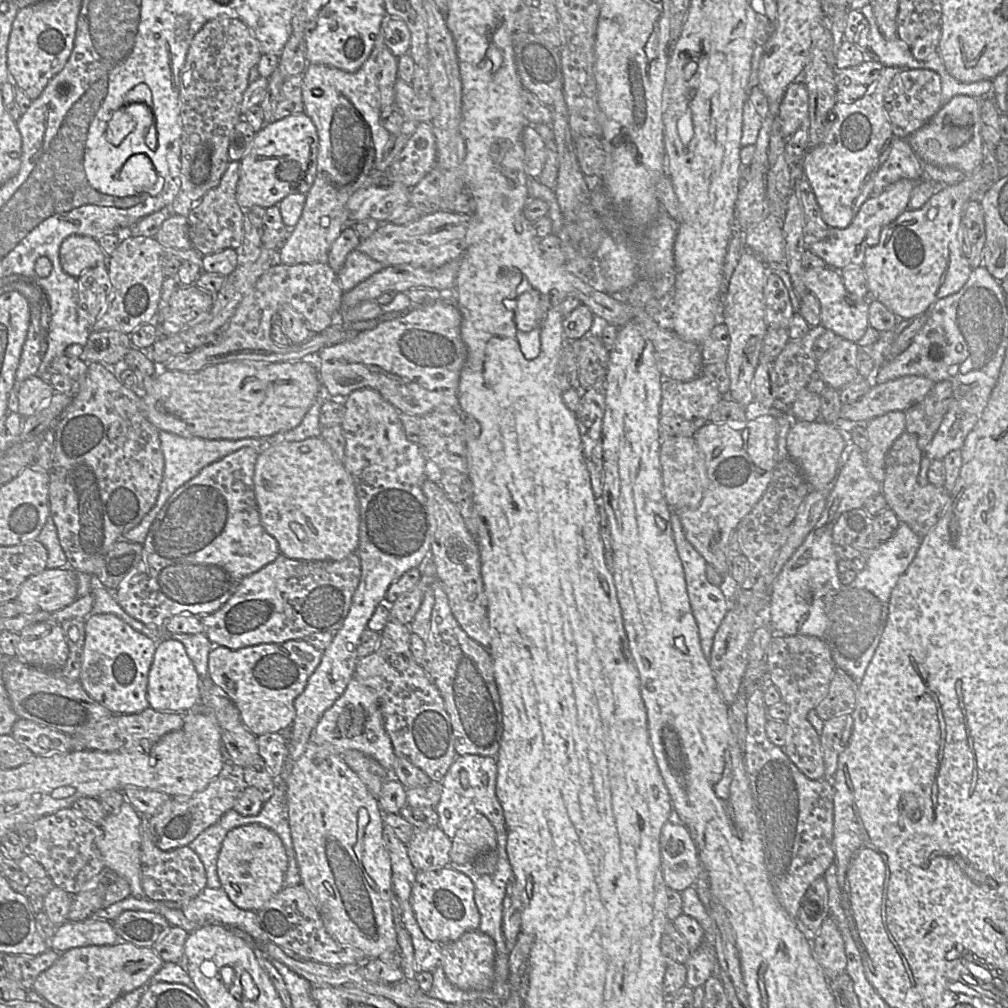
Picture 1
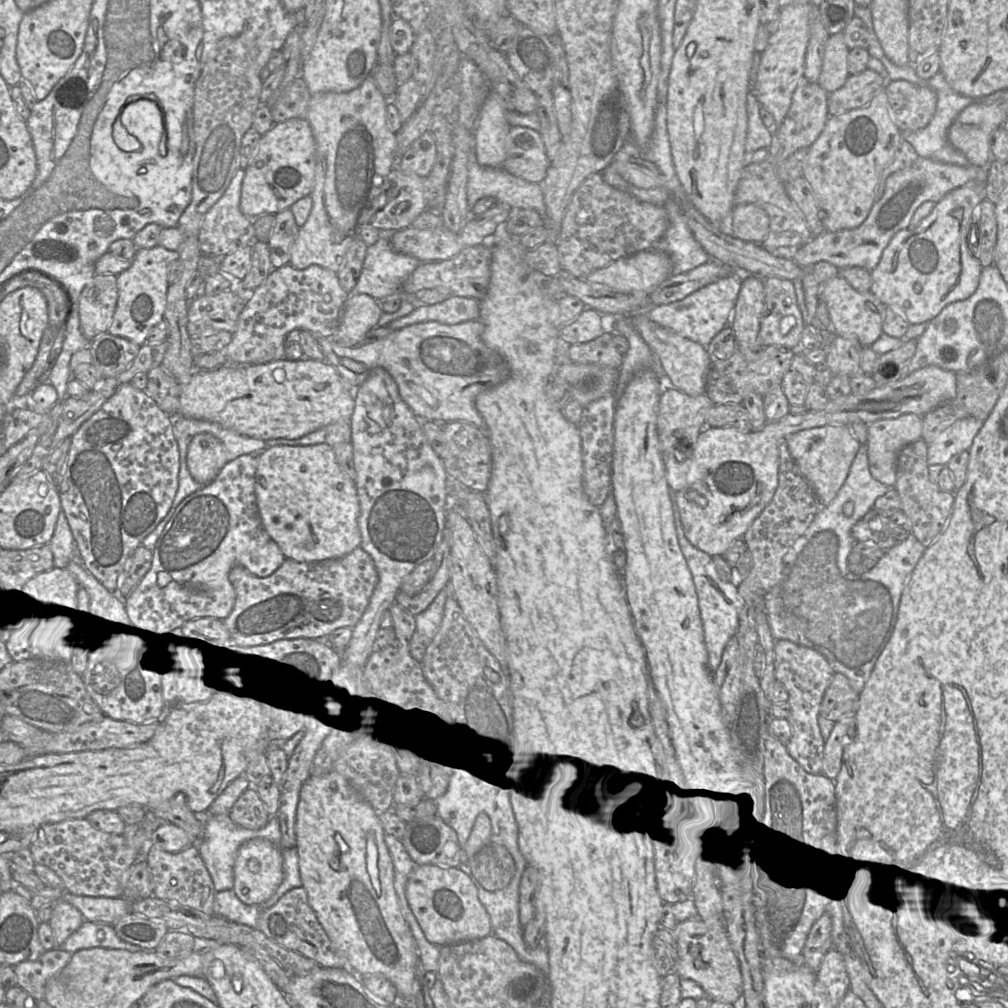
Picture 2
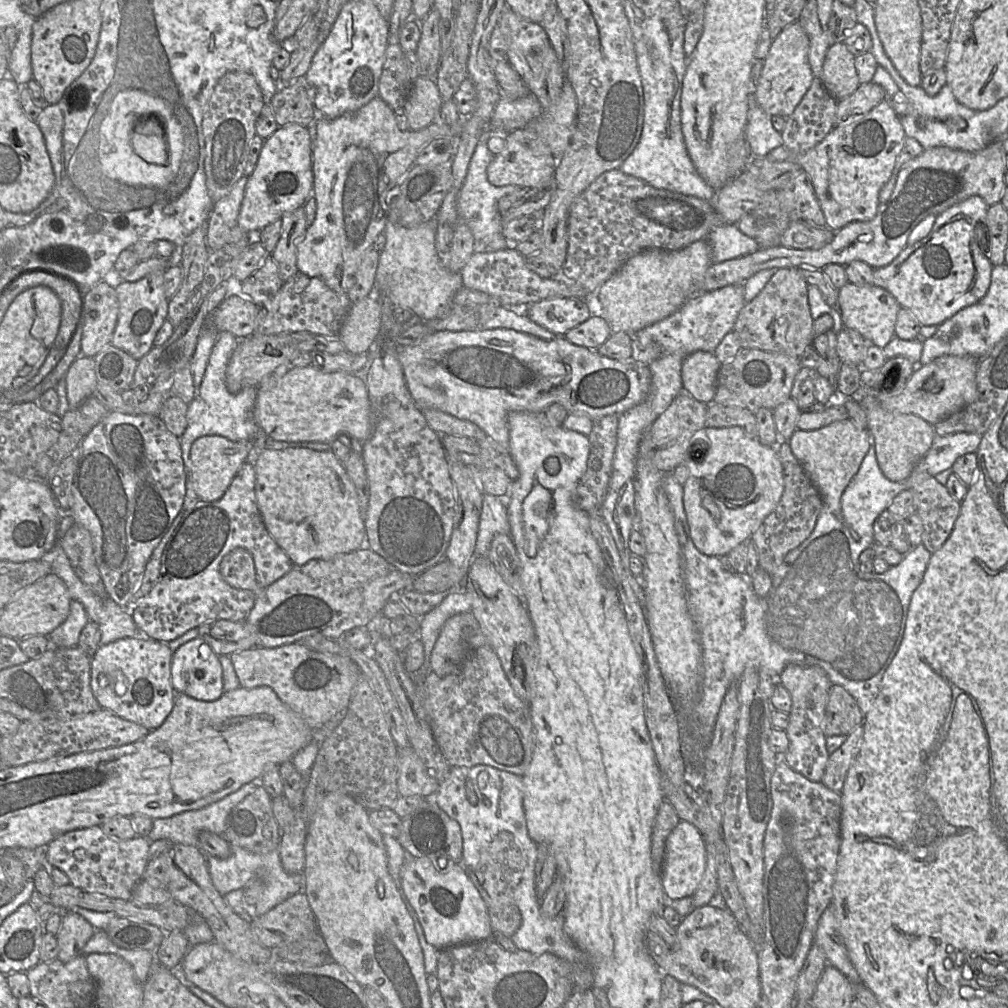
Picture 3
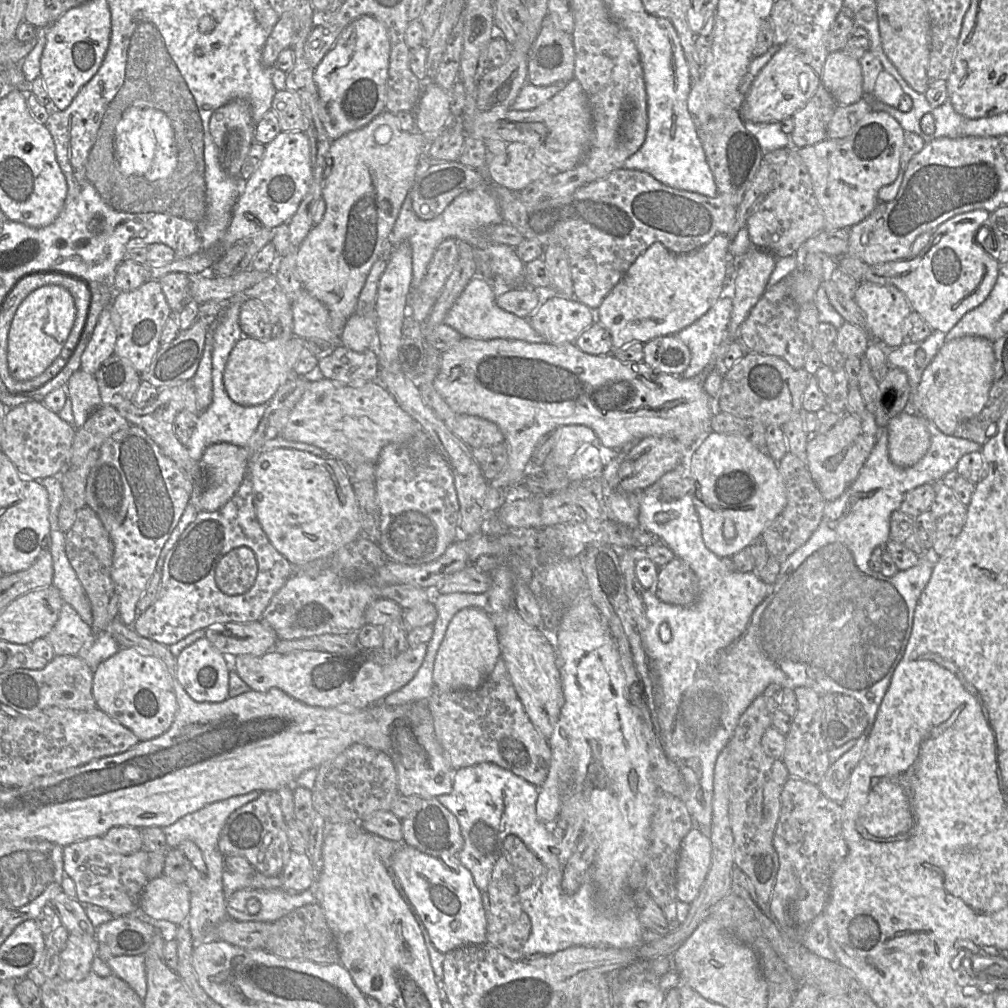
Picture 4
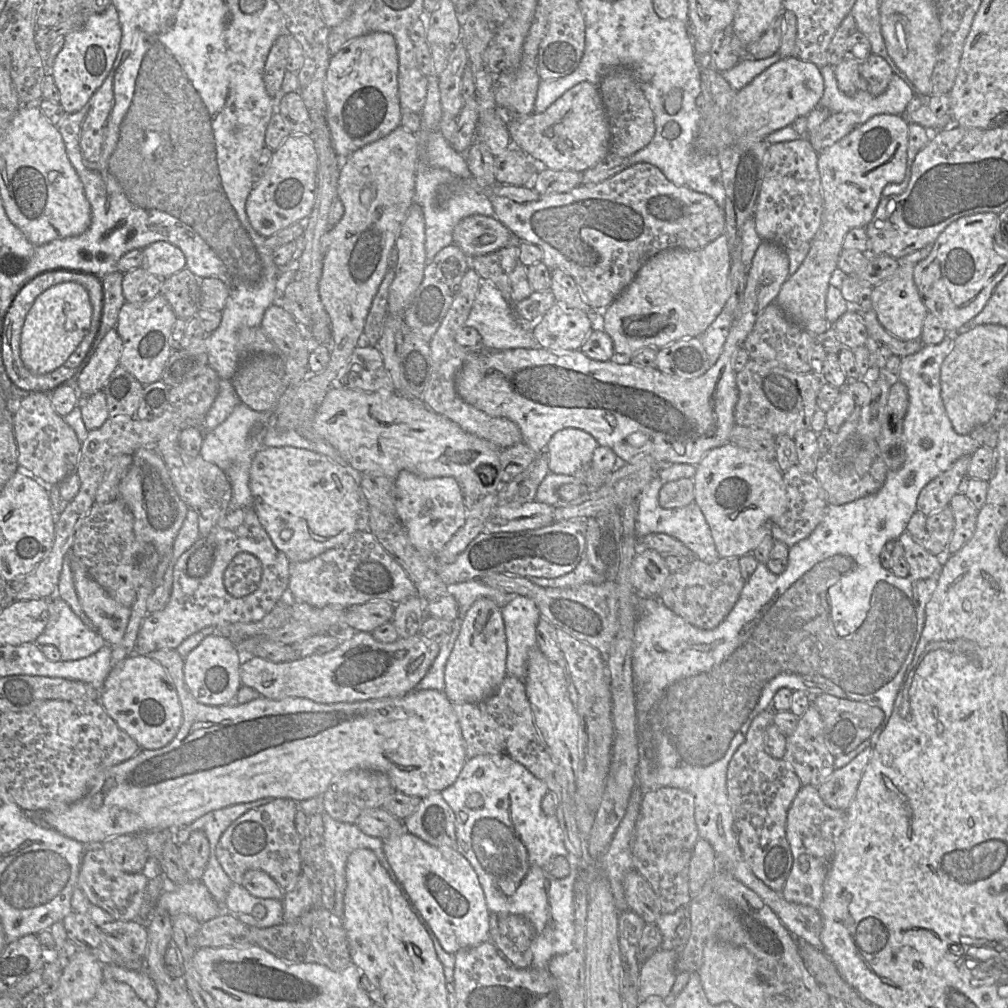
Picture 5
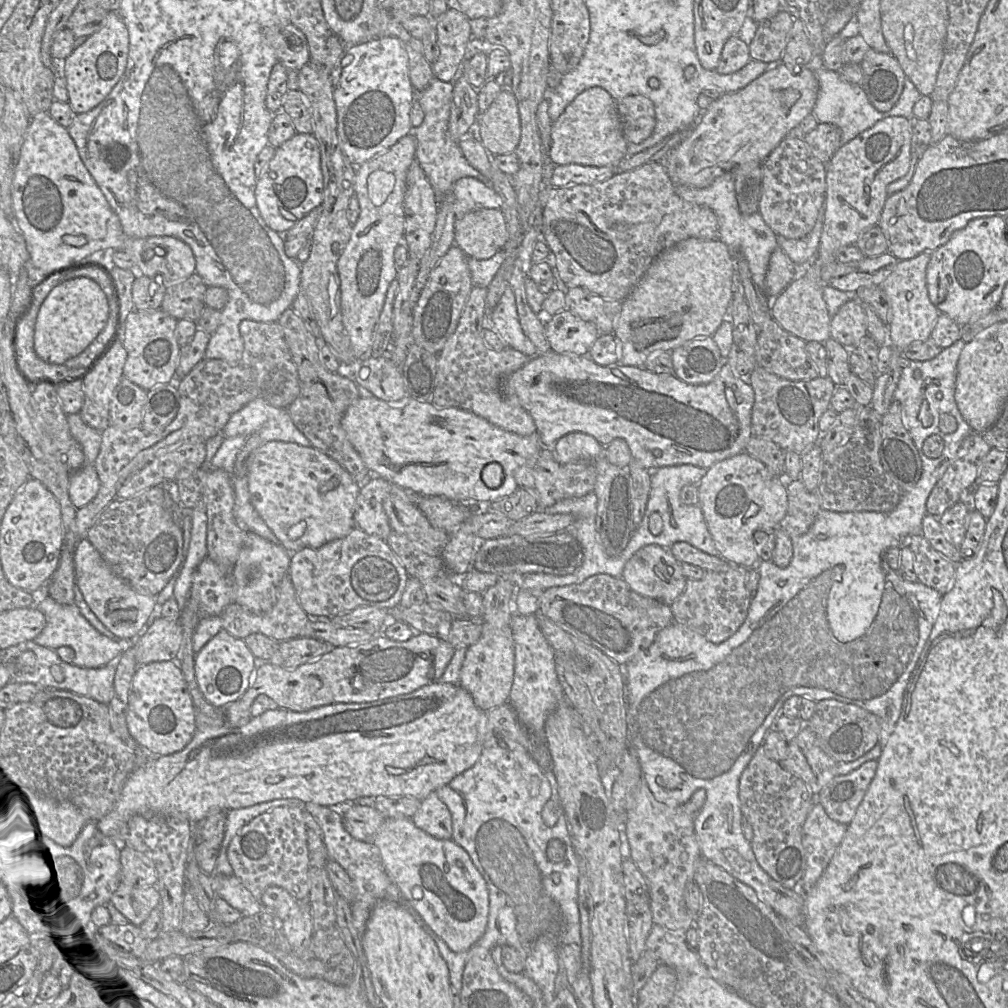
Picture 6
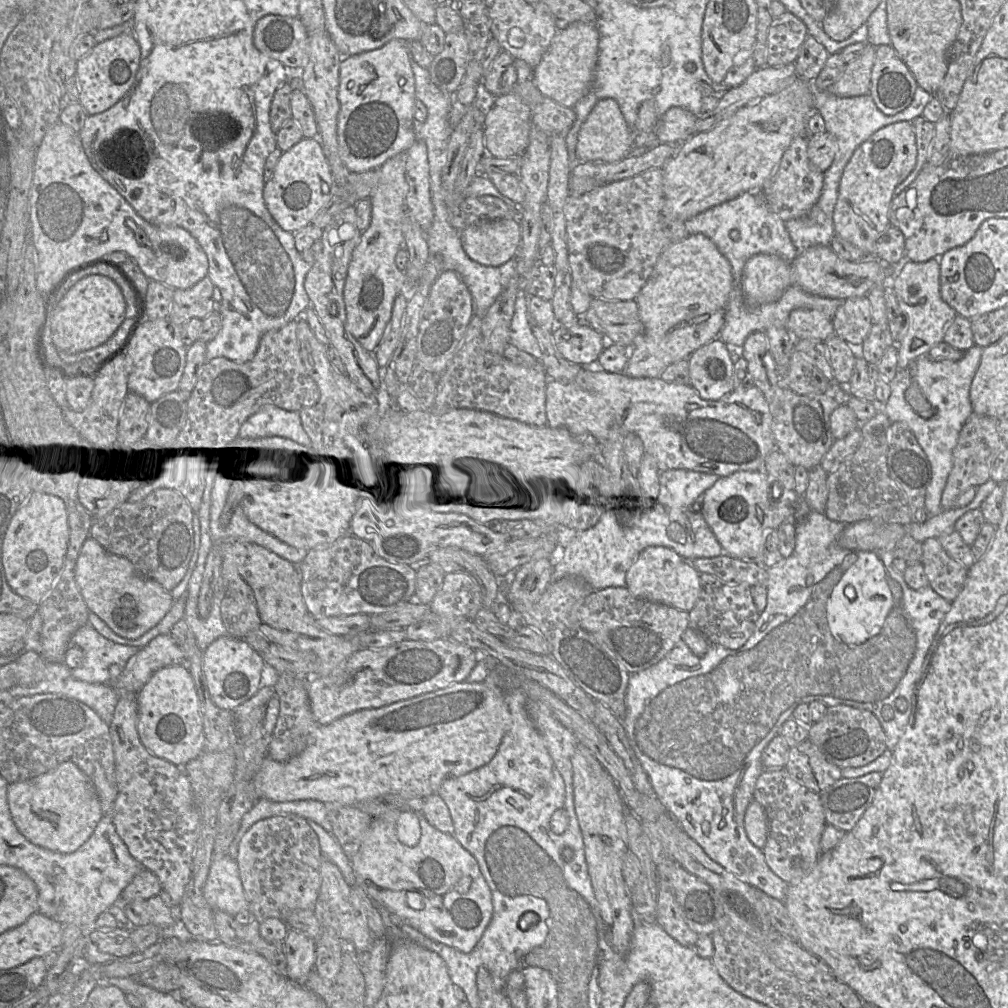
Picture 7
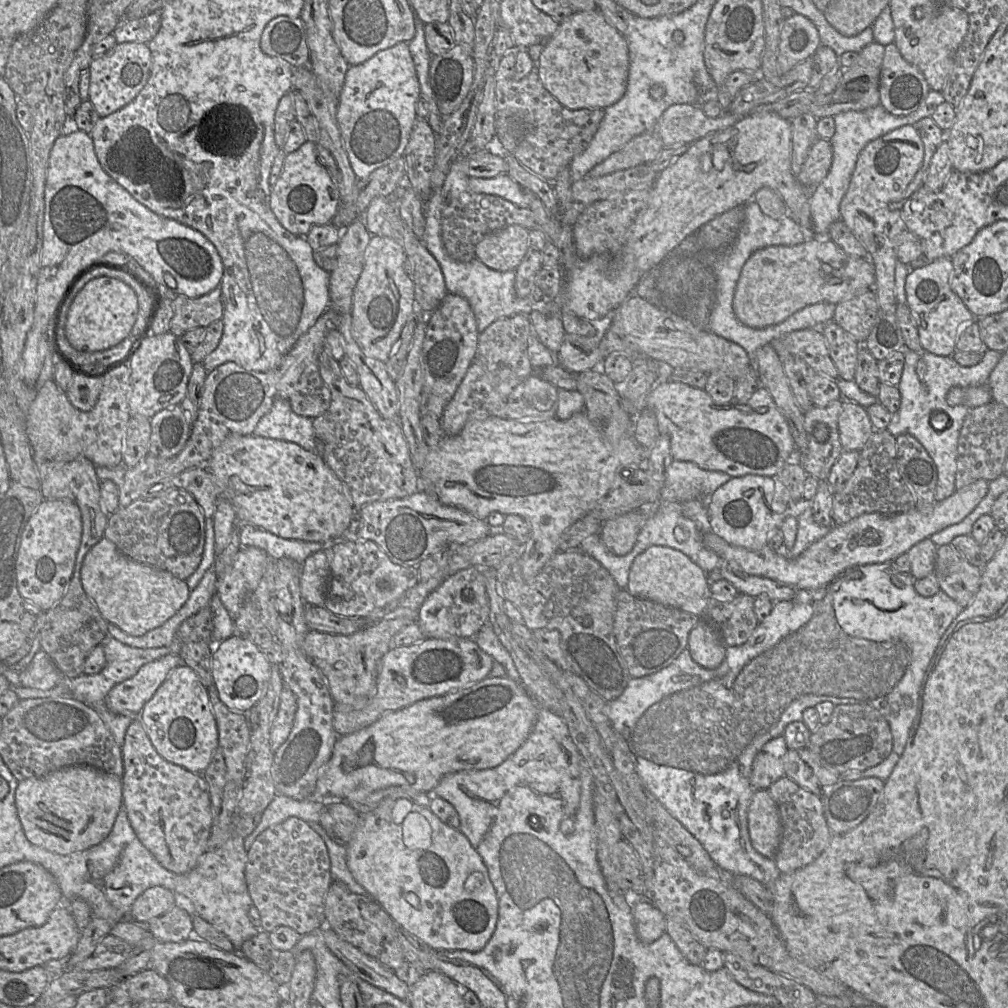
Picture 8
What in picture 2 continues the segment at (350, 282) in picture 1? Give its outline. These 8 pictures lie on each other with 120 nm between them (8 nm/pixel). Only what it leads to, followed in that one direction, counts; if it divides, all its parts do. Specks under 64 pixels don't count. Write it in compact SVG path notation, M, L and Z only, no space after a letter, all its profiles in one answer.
M389 234L368 246L353 293L367 294L378 301L402 294L405 281L423 263L413 256L395 252Z

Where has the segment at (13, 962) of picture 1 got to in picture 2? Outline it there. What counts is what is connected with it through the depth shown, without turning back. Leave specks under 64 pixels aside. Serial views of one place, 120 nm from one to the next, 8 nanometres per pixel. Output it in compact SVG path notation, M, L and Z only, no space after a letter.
M61 948L44 951L33 961L22 961L13 969L16 974L17 985L28 992L36 1000L45 999L45 985L68 964L72 957L71 952Z

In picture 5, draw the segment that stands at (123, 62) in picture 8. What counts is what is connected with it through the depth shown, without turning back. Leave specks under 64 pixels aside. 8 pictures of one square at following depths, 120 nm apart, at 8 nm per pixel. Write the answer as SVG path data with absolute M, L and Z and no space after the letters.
M110 4L102 13L90 13L83 29L64 36L51 76L60 93L59 103L67 114L81 110L103 84L116 61L122 37L118 12Z

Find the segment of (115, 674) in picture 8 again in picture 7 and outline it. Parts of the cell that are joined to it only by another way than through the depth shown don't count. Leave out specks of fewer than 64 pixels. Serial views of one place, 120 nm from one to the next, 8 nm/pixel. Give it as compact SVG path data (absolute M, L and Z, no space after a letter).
M90 623L75 632L71 645L81 648L84 653L82 665L72 669L74 678L96 684L112 684L110 666L116 664L123 669L128 660L140 649L107 639Z

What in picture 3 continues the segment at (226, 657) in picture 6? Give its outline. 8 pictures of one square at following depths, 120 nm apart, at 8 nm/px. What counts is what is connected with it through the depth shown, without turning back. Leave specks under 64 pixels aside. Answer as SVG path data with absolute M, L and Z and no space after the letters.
M201 638L190 640L173 652L170 670L176 693L214 701L224 692L219 656Z

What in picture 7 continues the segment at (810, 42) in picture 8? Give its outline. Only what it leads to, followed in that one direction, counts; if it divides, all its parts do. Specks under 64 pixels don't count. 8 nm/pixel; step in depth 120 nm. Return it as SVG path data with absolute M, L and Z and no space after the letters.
M791 12L774 18L767 35L767 66L794 63L807 36L806 25Z

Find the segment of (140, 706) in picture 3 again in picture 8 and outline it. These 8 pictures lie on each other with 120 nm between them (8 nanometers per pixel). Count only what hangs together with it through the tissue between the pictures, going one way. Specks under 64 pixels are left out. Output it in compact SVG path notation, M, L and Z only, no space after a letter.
M186 665L172 669L153 697L144 705L138 718L160 756L192 773L202 775L218 746L219 734L208 690L196 672Z

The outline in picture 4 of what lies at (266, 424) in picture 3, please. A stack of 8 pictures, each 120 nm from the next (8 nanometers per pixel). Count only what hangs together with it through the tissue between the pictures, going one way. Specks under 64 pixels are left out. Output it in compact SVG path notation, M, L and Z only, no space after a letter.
M318 368L303 376L311 383L281 430L280 436L287 440L317 446L337 460L367 461L375 464L385 445L405 442L420 430L418 423L399 406L380 381L350 385L337 384L333 380L324 378Z

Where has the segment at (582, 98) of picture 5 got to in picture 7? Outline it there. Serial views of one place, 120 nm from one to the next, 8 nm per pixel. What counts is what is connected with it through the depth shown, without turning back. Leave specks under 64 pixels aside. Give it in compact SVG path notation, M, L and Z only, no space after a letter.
M612 98L597 102L579 131L576 156L578 162L617 162L629 155L633 148L633 130L627 125L623 114Z

